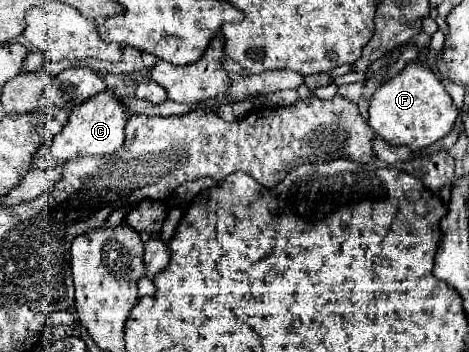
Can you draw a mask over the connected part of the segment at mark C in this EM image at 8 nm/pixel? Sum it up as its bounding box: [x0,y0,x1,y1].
[49,89,129,165]

